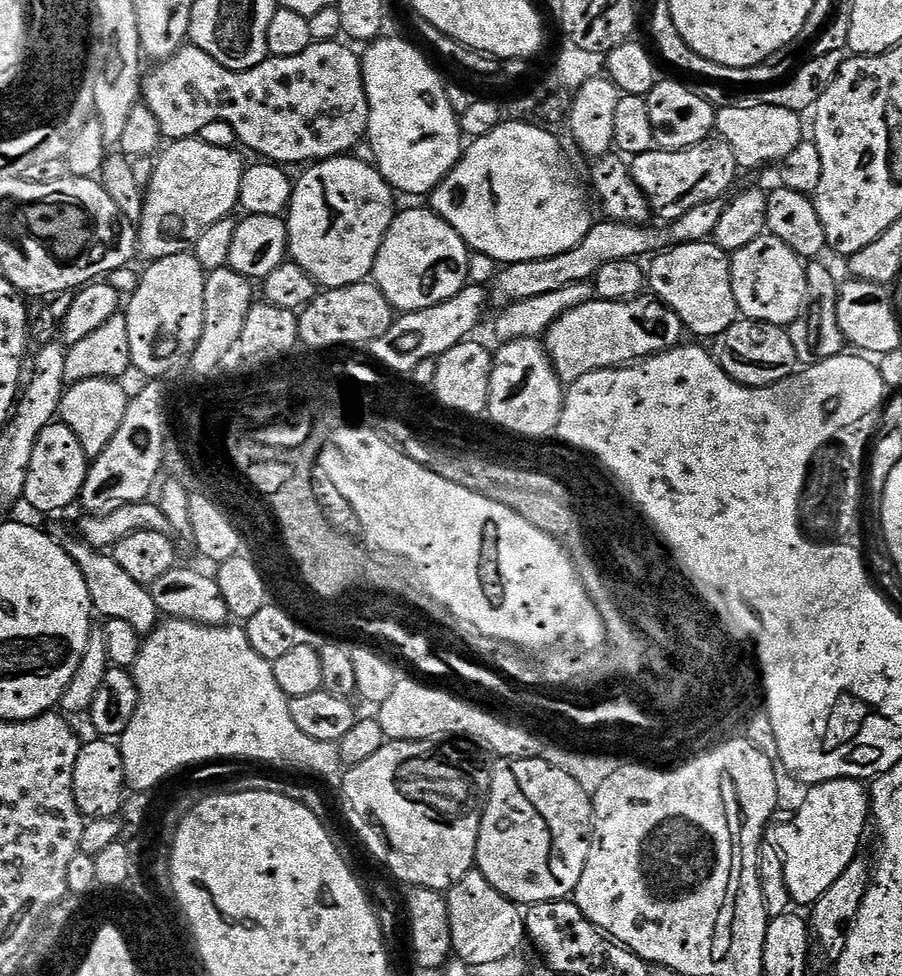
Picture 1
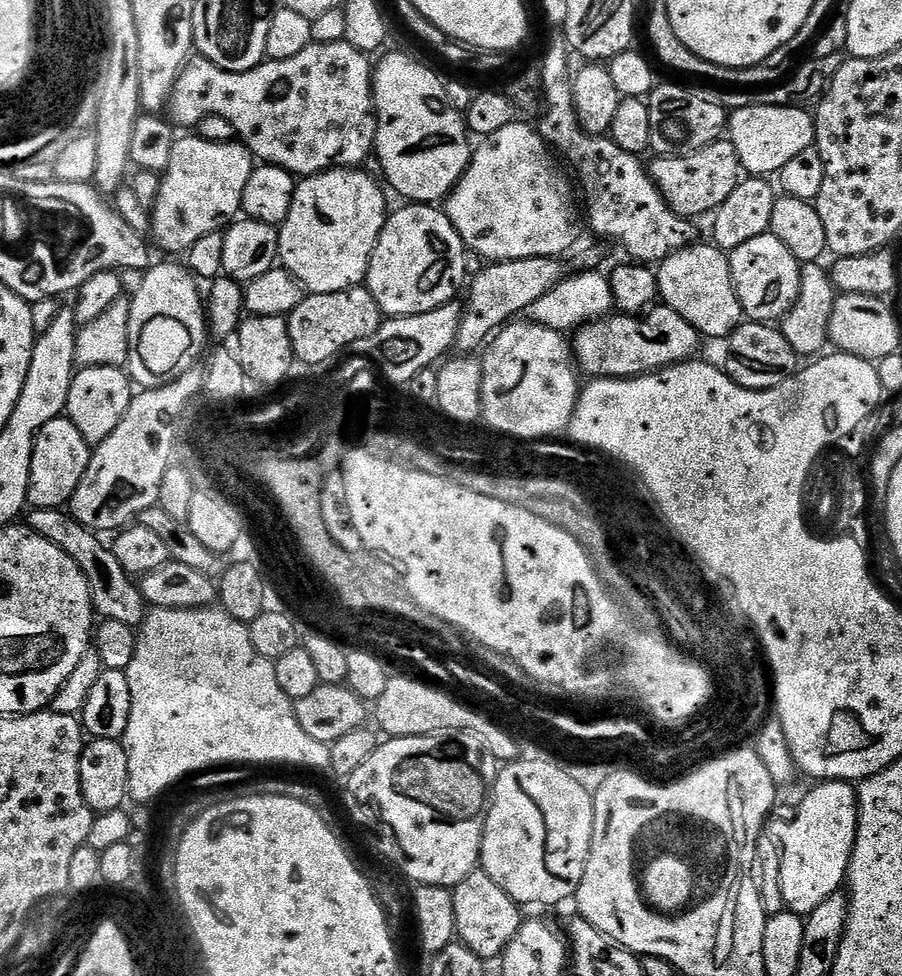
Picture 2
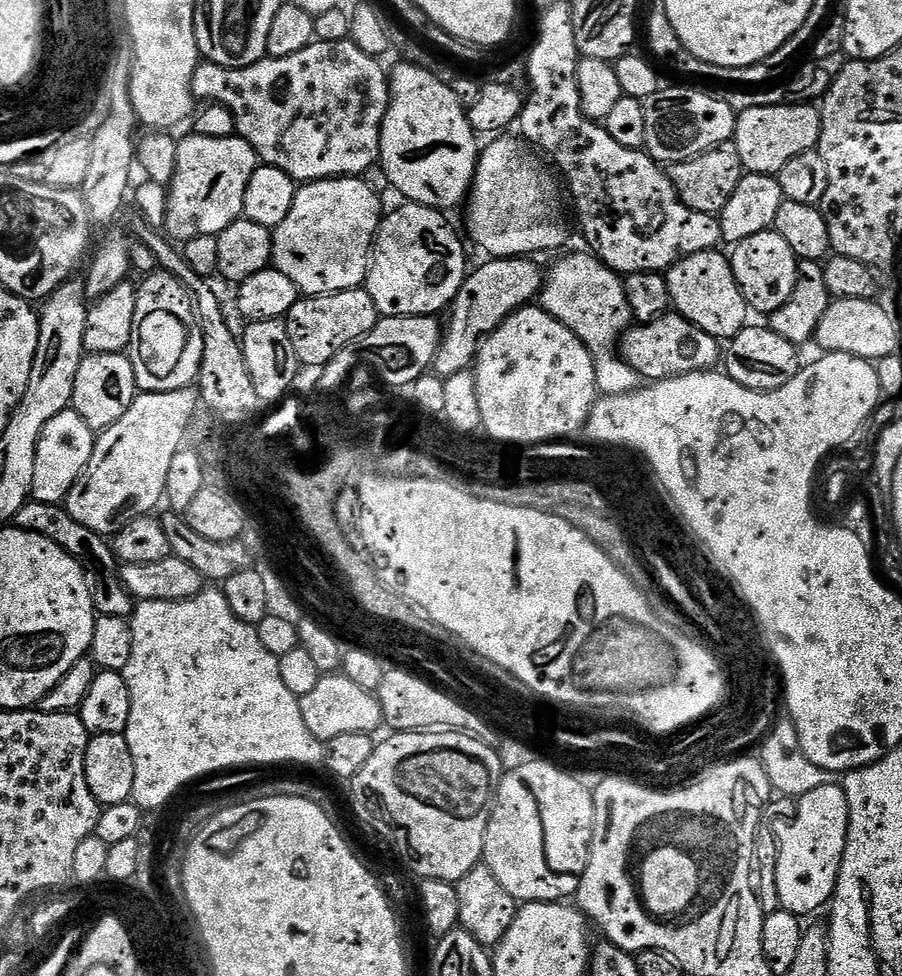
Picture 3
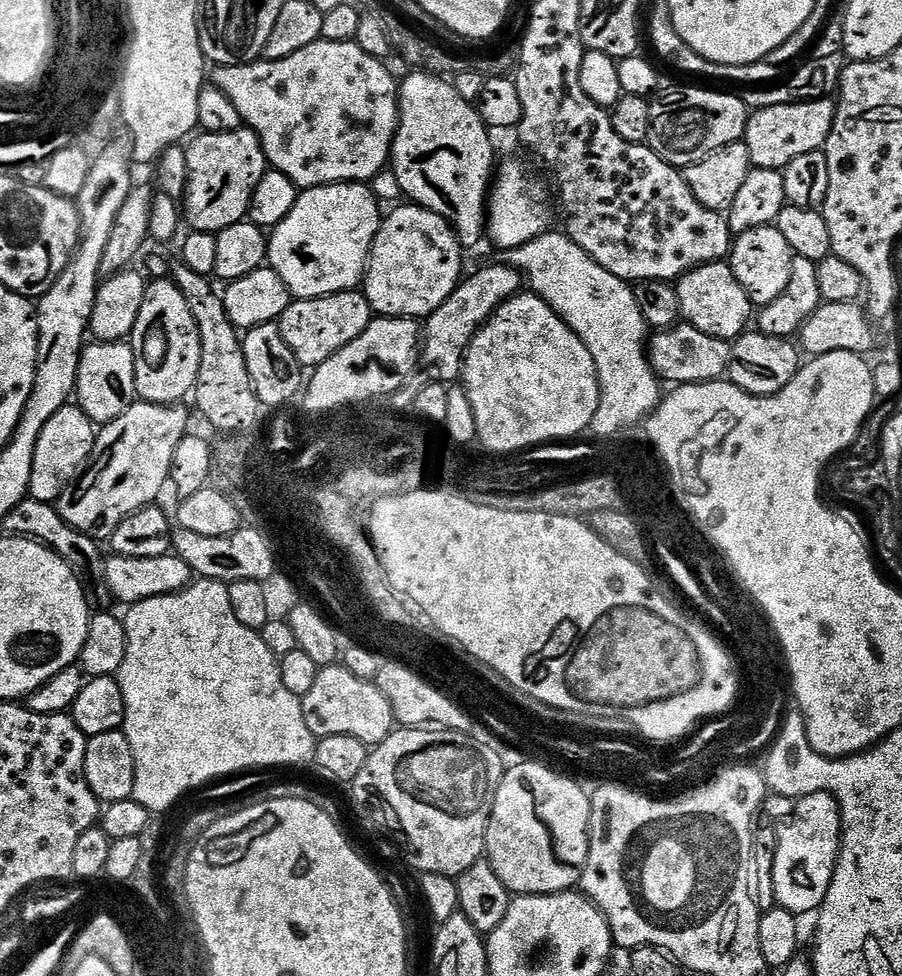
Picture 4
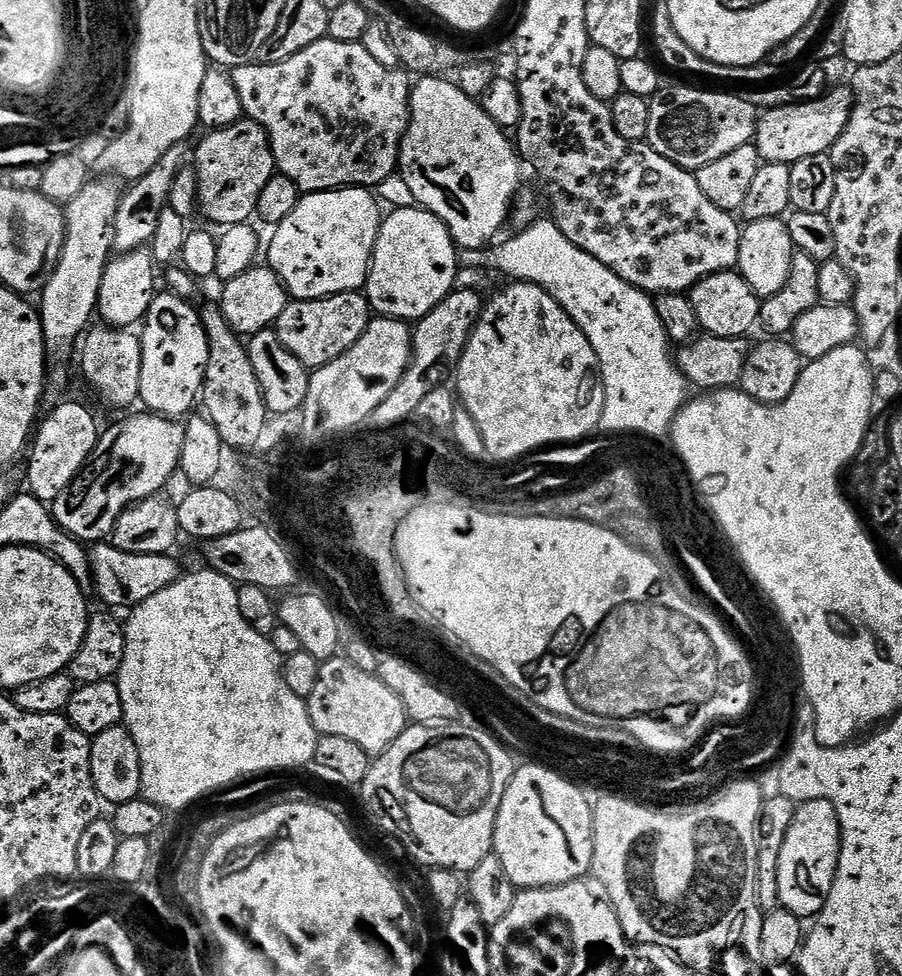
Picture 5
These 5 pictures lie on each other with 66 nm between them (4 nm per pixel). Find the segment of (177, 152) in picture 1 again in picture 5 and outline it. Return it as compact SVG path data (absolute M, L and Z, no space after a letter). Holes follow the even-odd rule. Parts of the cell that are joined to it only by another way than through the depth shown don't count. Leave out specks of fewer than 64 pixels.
M245 118L229 128L223 128L217 132L209 131L205 136L208 137L196 148L196 163L194 163L199 215L204 215L206 219L220 224L219 226L249 223L257 215L256 206L260 193L277 171L276 159L272 156L272 147L268 144L268 135L264 133L262 126Z

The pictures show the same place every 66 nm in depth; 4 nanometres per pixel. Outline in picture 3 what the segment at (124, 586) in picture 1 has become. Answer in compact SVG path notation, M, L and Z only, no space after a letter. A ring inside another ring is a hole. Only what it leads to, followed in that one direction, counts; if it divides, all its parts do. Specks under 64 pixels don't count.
M37 500L24 504L22 510L18 510L14 524L27 532L37 532L50 538L55 544L62 546L62 550L66 550L66 554L70 554L74 562L78 562L82 578L86 578L86 590L90 590L90 598L99 615L131 617L134 601L120 581L120 568L116 557L112 555L109 541L99 532L86 530L82 522L74 522L74 518L68 516L67 507L43 504Z

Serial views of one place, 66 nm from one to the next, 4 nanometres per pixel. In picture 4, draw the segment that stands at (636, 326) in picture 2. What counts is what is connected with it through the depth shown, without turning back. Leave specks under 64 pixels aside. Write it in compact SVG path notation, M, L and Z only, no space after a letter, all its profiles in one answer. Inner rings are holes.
M687 322L677 323L675 328L657 331L647 341L646 351L656 375L661 381L668 383L669 380L672 386L725 379L732 361L732 345L729 341L710 338L710 334L702 334L702 330Z

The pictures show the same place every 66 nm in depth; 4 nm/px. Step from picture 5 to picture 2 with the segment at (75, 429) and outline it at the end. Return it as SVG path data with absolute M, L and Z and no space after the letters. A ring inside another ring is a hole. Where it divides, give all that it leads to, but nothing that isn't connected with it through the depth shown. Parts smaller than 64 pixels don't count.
M67 415L54 418L42 426L34 442L34 454L30 466L30 486L28 487L28 504L32 508L63 509L78 490L78 482L82 482L82 474L86 474L86 466L90 466L93 449L82 438L82 433Z

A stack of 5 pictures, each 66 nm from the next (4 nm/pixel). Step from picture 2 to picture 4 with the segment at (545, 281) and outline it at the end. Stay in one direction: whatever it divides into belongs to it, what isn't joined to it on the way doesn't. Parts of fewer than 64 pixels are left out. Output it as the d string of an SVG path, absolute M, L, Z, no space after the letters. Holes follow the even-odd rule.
M507 262L492 264L489 268L480 268L473 276L465 275L456 285L450 298L438 306L426 317L422 324L422 347L420 350L419 375L424 375L425 381L439 381L445 386L452 386L461 379L464 370L464 355L468 352L470 342L476 336L476 331L511 296L522 288L522 276Z

